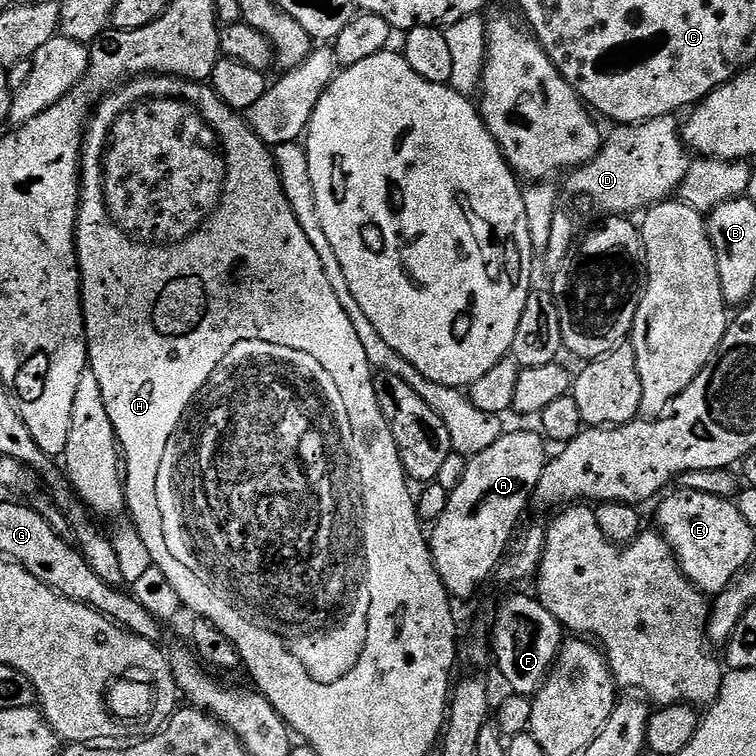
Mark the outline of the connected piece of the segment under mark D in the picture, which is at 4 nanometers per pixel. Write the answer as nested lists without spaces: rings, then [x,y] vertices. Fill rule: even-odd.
[[[670,114],[640,124],[615,125],[614,130],[605,135],[599,154],[567,175],[567,192],[590,200],[604,214],[623,216],[669,199],[679,189],[691,163],[679,134],[679,119],[676,119]]]

